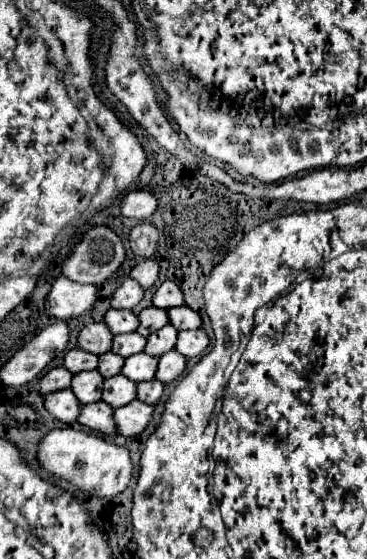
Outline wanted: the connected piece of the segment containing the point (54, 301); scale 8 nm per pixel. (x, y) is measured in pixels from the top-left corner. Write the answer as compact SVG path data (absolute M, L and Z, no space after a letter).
M57 276L47 294L45 310L55 318L73 318L89 310L95 298L97 298L95 286L75 284L65 276Z

